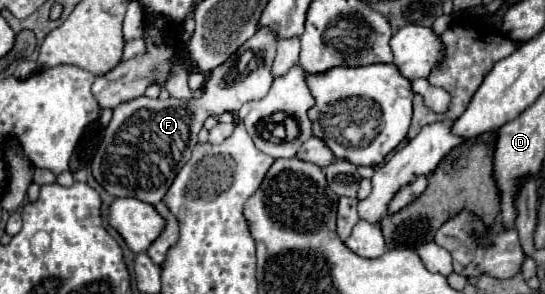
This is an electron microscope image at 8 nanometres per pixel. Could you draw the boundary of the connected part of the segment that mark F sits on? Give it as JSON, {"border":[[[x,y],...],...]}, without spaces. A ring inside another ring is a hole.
{"border":[[[260,28],[260,32],[256,32],[248,42],[244,42],[238,52],[234,52],[230,56],[230,60],[226,60],[224,64],[220,64],[218,68],[214,68],[208,74],[208,80],[202,88],[200,96],[194,96],[190,100],[176,100],[176,98],[168,98],[168,100],[152,100],[146,96],[128,100],[120,106],[114,108],[114,116],[104,132],[104,140],[98,146],[94,158],[92,158],[92,176],[96,178],[96,182],[110,194],[110,196],[132,196],[138,198],[146,204],[158,204],[166,190],[170,188],[172,180],[176,178],[178,170],[190,160],[190,154],[198,142],[198,132],[204,126],[204,120],[214,116],[218,118],[224,112],[232,112],[236,114],[238,108],[250,100],[260,100],[262,96],[266,96],[266,92],[270,90],[274,78],[270,74],[272,68],[272,60],[276,54],[276,36],[270,28]]]}

